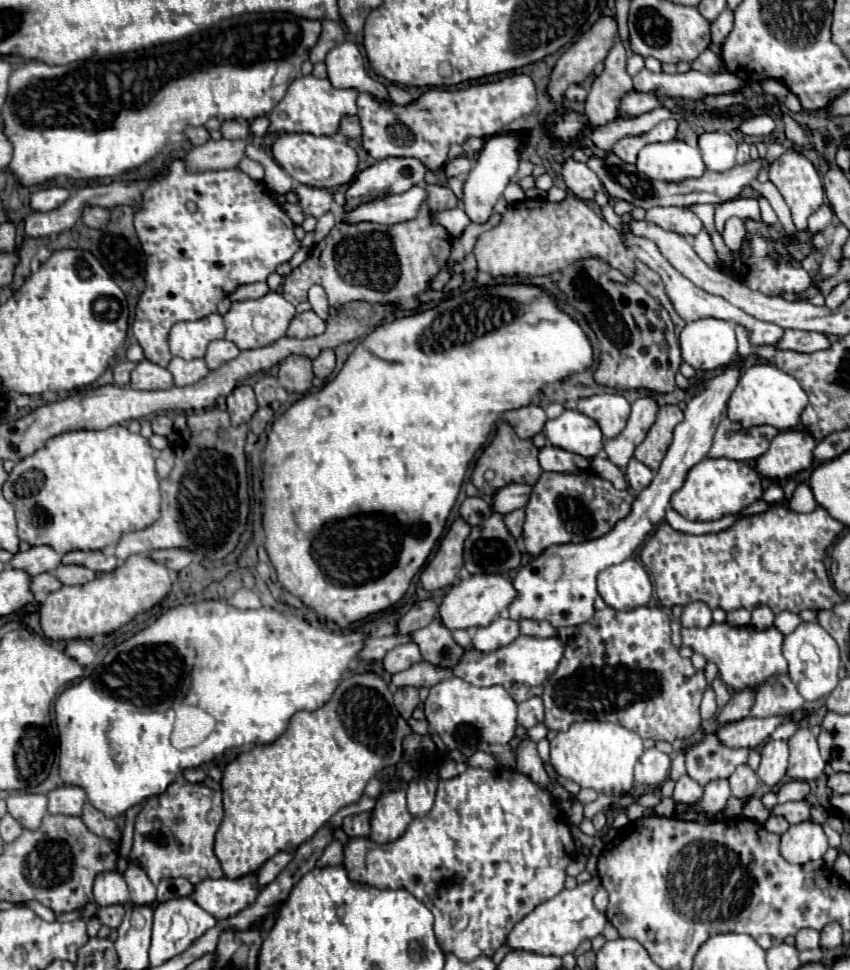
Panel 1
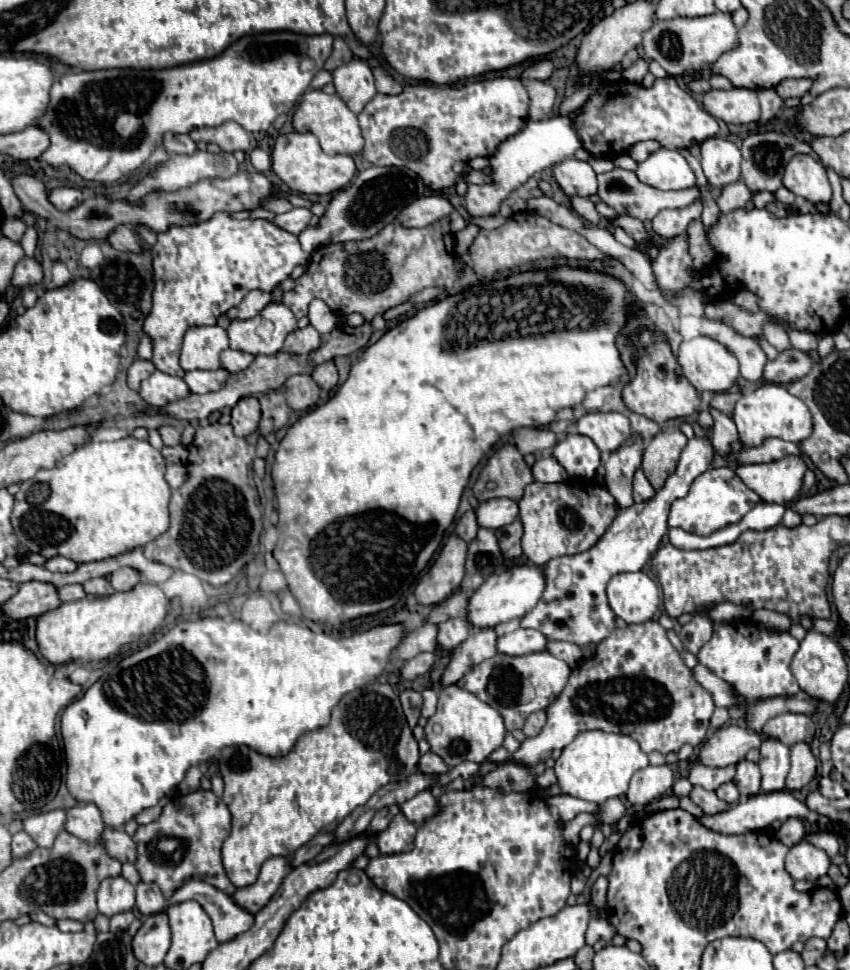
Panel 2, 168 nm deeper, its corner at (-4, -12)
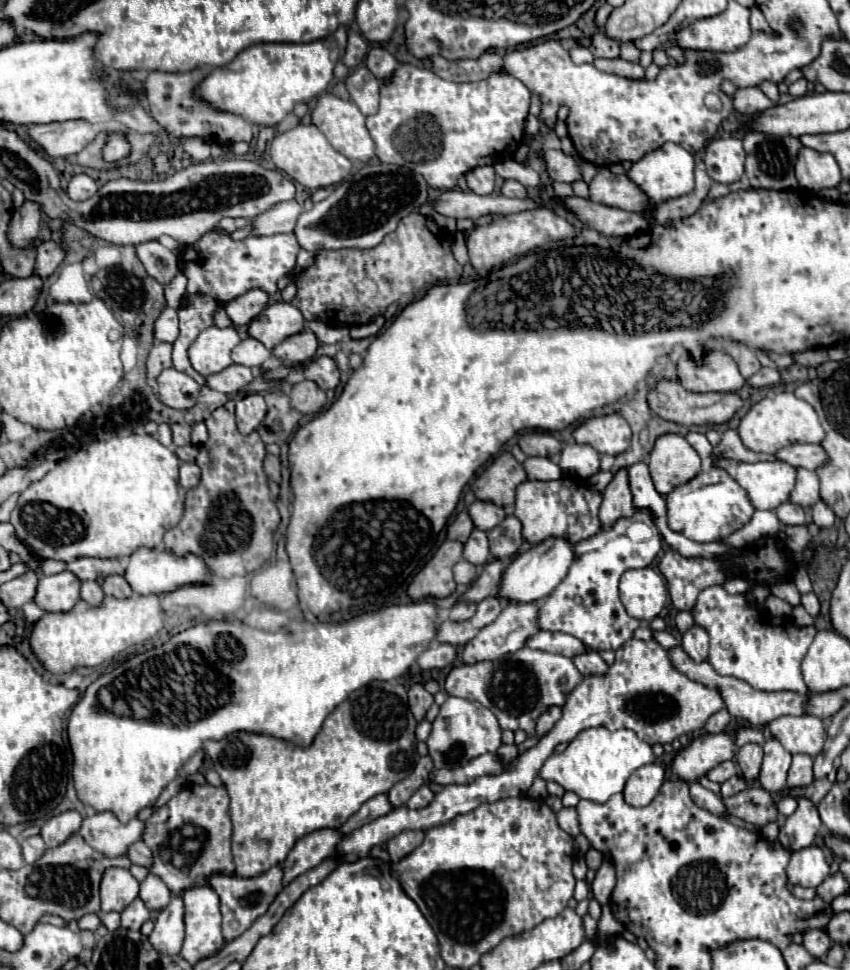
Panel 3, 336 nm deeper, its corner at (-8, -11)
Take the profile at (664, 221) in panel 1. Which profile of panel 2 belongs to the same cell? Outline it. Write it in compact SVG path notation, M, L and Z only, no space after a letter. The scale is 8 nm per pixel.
M695 200L693 204L685 206L685 208L677 208L677 210L663 210L655 216L653 220L653 230L663 236L663 238L671 238L677 234L685 234L687 226L691 224L691 220L699 218L703 210L701 200Z

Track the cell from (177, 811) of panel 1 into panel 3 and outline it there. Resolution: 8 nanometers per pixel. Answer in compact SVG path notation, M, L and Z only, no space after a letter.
M189 785L181 789L167 805L159 807L145 821L143 841L153 853L149 871L161 877L173 895L203 885L211 875L231 875L235 865L231 859L231 819L225 787Z

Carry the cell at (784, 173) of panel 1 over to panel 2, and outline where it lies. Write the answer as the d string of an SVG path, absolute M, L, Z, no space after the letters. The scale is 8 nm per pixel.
M799 154L787 164L783 186L789 188L795 196L803 196L813 204L831 200L827 170L819 160L809 154Z

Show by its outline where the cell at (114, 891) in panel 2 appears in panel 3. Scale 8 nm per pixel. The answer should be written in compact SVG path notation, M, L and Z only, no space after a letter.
M111 867L105 871L101 881L101 909L123 911L139 895L139 881L127 871Z

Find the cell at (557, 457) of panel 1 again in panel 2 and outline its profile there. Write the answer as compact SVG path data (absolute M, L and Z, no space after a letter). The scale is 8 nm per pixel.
M537 458L531 472L537 482L563 482L563 480L567 480L565 468L561 468L561 464L555 458Z

